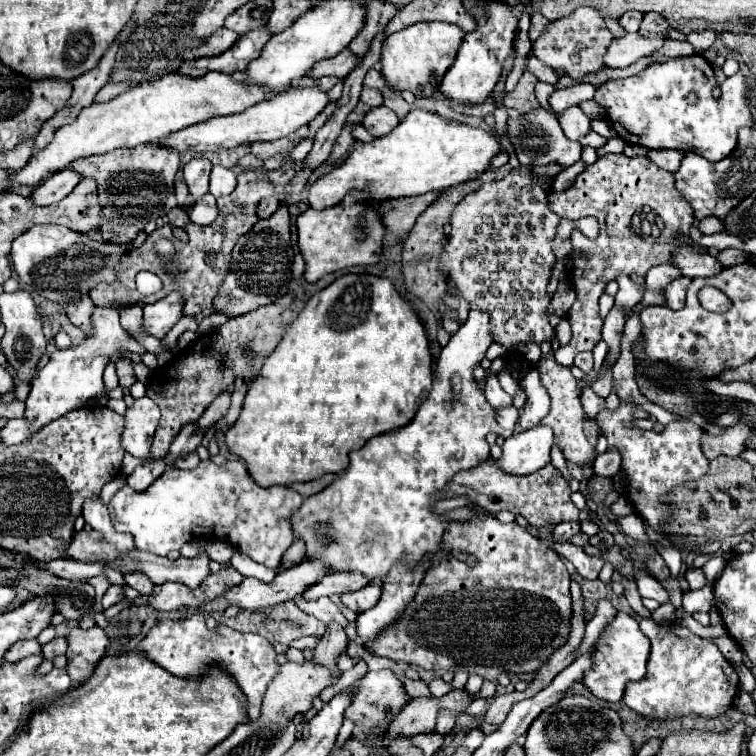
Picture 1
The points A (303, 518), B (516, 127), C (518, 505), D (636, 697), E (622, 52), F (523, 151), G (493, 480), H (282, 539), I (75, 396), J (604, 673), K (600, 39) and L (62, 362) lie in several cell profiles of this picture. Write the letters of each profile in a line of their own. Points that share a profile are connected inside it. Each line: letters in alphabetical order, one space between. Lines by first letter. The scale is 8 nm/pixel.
A
B F
C G
D
E
H
I L
J
K

